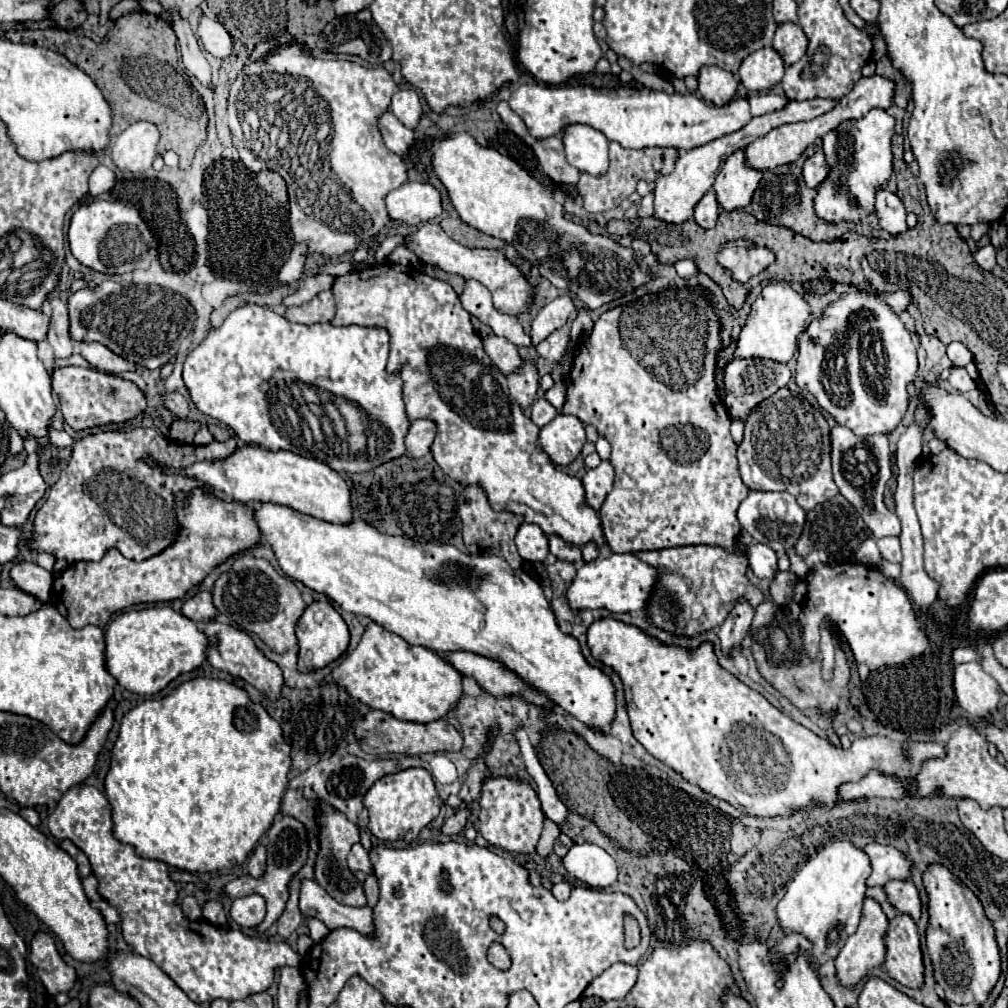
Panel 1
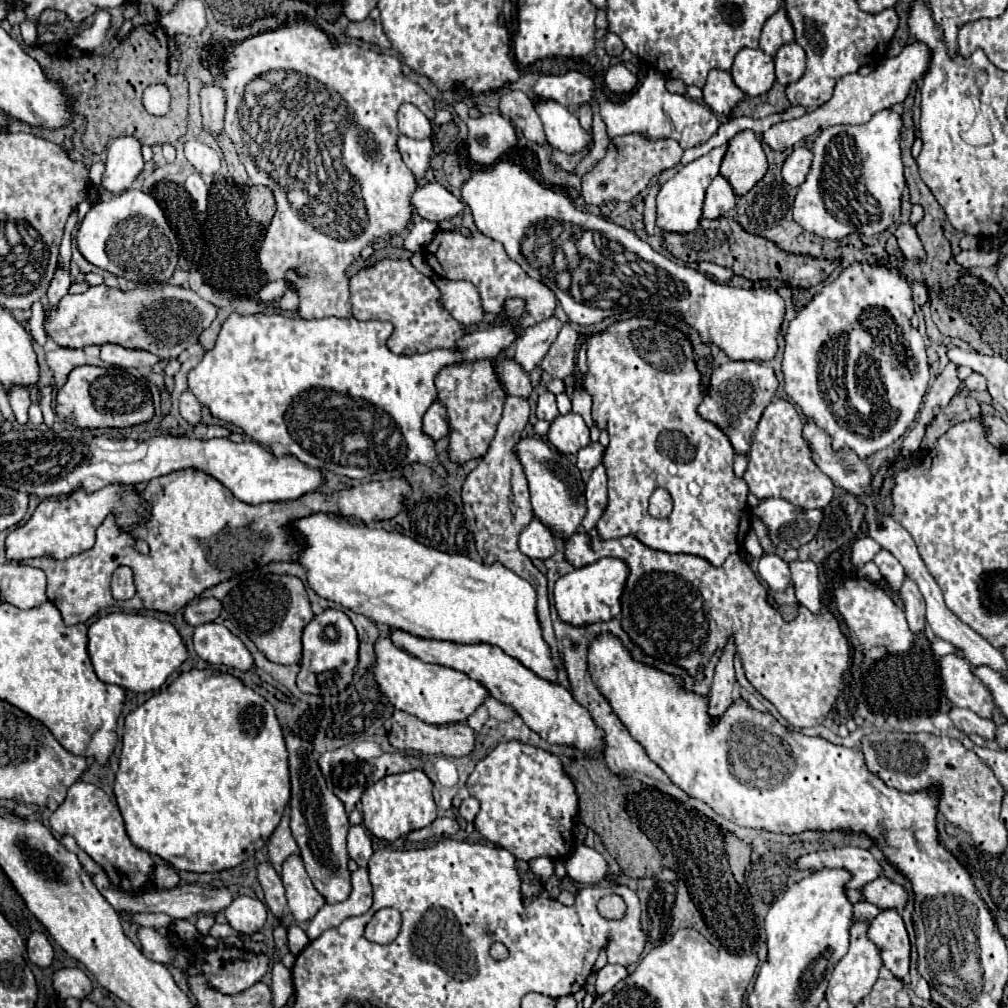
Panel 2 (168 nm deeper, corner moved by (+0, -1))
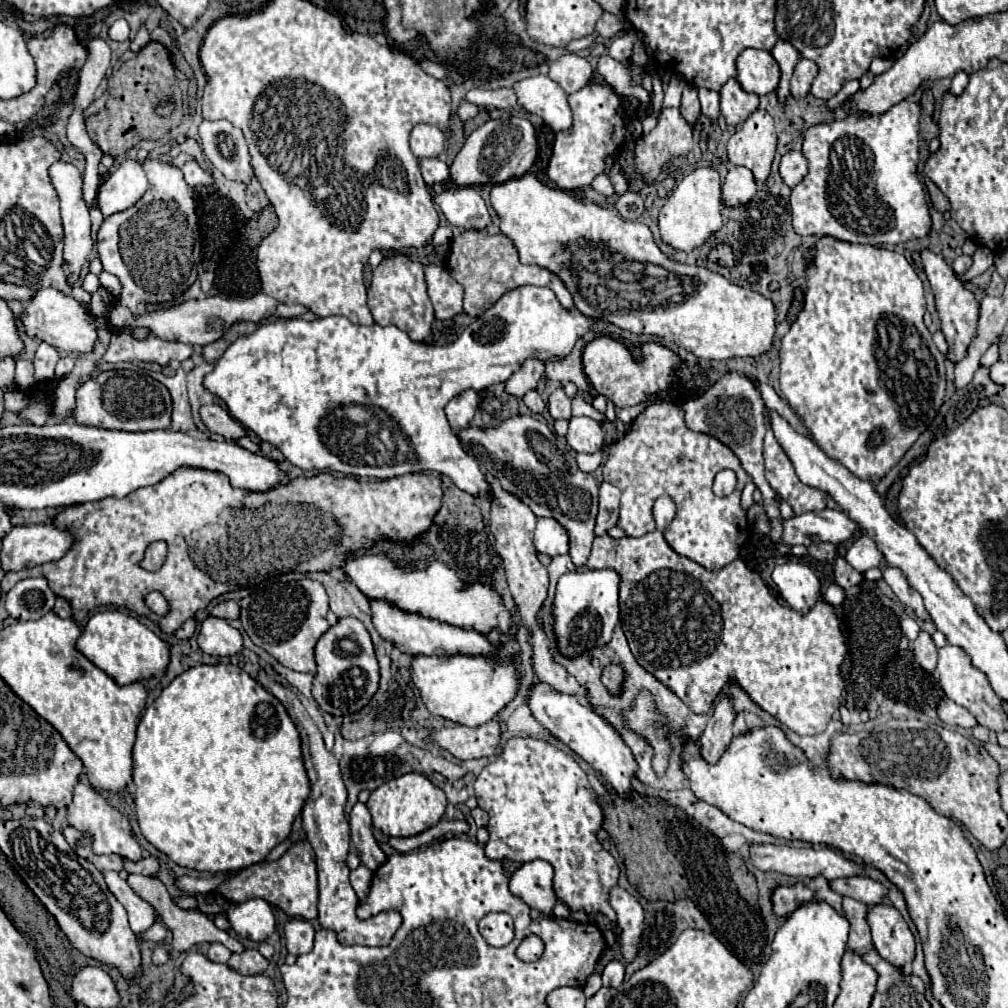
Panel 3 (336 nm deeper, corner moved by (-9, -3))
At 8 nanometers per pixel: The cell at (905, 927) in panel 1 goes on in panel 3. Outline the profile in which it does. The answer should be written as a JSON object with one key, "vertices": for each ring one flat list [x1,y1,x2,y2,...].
{"vertices":[[893,904,869,906,867,924,873,934,873,946,885,960,899,968,913,962,915,938]]}

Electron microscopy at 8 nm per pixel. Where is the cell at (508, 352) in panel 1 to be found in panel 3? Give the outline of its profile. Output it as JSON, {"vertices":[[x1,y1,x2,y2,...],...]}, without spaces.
{"vertices":[[531,390,531,392,527,392,525,396,523,396,523,402,525,402,525,406,533,412,533,414,541,414,543,410,545,410,545,404,543,404,543,398,535,392,535,390]]}

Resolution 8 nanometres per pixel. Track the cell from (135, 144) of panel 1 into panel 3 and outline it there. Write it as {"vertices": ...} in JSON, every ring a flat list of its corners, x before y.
{"vertices":[[127,160,99,186,97,206,107,218,115,212,131,208,147,192,147,188,149,184,143,166,137,160]]}

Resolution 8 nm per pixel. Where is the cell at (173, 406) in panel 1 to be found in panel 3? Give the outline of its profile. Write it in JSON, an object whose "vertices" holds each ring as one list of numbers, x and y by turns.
{"vertices":[[219,404,201,406,201,418,211,432,225,436,225,440,239,440,241,436,245,436,245,428]]}

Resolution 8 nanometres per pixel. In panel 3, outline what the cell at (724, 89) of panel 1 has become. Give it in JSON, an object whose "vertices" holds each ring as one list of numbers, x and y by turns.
{"vertices":[[735,78,727,80,721,88,721,114,729,126,737,126,745,122,759,106,757,94,747,94]]}

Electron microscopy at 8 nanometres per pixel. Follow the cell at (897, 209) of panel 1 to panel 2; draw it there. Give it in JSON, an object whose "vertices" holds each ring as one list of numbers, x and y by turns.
{"vertices":[[898,224,894,236,898,238,898,244,900,244,900,250,906,258,910,260,918,260,924,256,924,248,922,248,922,242,918,240,918,234,914,230,914,226,910,224]]}

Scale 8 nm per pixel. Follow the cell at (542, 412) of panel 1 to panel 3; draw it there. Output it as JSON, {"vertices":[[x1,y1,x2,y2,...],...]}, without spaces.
{"vertices":[[557,388,557,390,549,396,547,408,549,408,549,414,551,414,555,420,557,420,557,418,565,418,565,420,571,418,571,400,565,396,563,388]]}

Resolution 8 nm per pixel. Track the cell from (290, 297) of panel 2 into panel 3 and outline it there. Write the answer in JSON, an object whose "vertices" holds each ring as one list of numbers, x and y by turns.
{"vertices":[[279,304,277,306,277,314,281,318,297,318,297,316,301,316,305,312,307,312,307,308,301,306,301,304]]}

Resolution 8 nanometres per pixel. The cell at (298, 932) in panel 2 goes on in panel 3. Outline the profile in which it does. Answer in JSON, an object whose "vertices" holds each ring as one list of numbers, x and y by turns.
{"vertices":[[289,920,285,924,285,942,287,942,289,954,301,956,311,952,313,936,315,936,315,930,307,920]]}

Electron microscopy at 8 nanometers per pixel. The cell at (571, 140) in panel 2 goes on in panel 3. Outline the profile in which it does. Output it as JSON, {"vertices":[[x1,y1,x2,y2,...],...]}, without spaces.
{"vertices":[[547,74,531,76,513,84,517,102,523,110,537,114,555,132,571,126,571,108,563,88]]}

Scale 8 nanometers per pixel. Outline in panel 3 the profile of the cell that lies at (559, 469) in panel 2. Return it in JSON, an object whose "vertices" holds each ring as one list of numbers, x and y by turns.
{"vertices":[[513,416,513,418,497,422,493,428,487,428,487,430,477,428,477,426,461,428,459,442,461,442,463,450,469,456,473,456,479,466,483,466,483,470,489,478,497,478,501,482,501,486,509,494,513,494,521,502,525,502,535,512,535,516,549,516,565,526,565,530,569,532,569,554,573,558,573,564,577,566,577,570,583,570,587,564,587,558,591,554,591,544,595,538,593,528,595,528,595,516,597,516,597,482,591,474,581,472,577,468,575,452,571,448,567,448,567,444,563,446,561,440,557,438,557,434,551,432,547,428,547,424,539,422,533,416]]}

